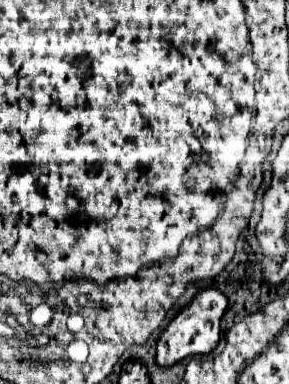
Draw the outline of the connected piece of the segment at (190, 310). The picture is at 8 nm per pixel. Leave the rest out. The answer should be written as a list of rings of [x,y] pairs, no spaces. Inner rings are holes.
[[[204,289],[200,291],[166,327],[166,331],[162,333],[160,341],[158,341],[158,355],[156,361],[162,367],[170,367],[174,363],[178,363],[184,357],[190,355],[204,355],[210,353],[218,341],[220,341],[220,319],[226,313],[228,307],[228,299],[224,293],[220,291],[212,291],[212,289]]]

